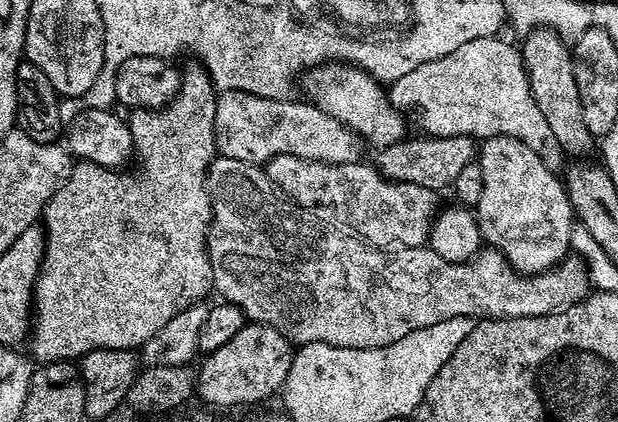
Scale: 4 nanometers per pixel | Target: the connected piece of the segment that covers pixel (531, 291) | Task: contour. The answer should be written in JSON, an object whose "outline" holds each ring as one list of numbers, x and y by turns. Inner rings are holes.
{"outline":[[221,154,215,155,214,161,206,170,206,189,210,195,210,205,212,206,210,230,206,233,206,253,210,259,210,278,213,291,215,293,218,291,222,295,219,297,225,303,235,304,245,314,247,321,272,326,272,330,278,330,280,334,284,334,284,338,294,346,311,344,312,342,328,342,328,346,340,346,341,348,383,348,384,346,392,346,392,342,400,342,400,338,404,338,416,330,434,328,440,322,448,322,457,316,477,322,480,320,547,316,553,312,561,312,570,304,575,304,577,300,585,300,592,288,586,266,578,258,561,260,546,272,523,274,516,272,514,267,502,257,501,252,497,252,489,246,483,247,475,259,468,260,465,264,448,262,444,258,440,258,440,254,436,254,428,246,399,248,395,252,372,248,365,240,351,236,349,232,337,228,321,215,307,212,305,208,300,208,297,204,287,200,279,193,274,183,268,179,265,171,259,165,240,162,236,158,228,158]]}

